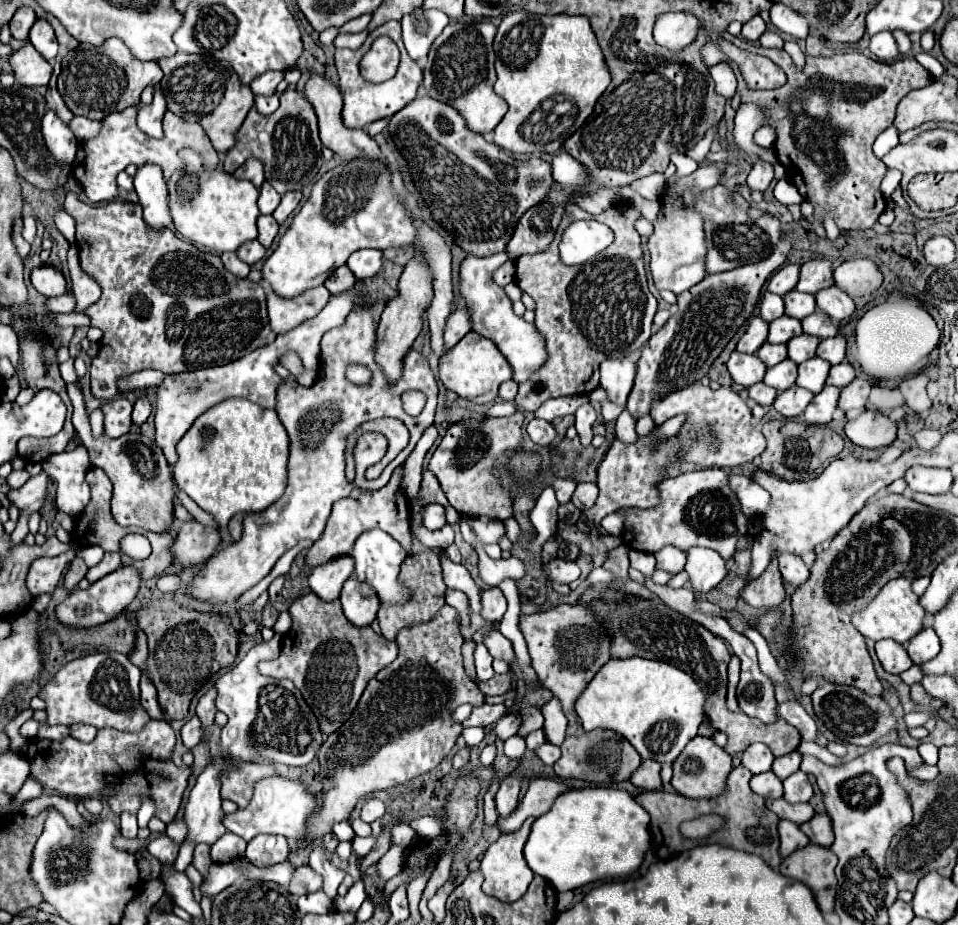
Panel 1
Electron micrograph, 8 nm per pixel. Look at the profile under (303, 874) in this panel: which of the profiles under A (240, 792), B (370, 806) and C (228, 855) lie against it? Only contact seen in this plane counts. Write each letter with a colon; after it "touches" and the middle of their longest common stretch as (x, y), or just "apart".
A: apart
B: apart
C: apart

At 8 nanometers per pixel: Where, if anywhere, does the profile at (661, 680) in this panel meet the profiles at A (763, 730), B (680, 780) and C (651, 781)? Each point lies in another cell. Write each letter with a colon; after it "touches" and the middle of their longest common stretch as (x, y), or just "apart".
A: touches (676, 668)
B: touches (682, 749)
C: touches (654, 760)

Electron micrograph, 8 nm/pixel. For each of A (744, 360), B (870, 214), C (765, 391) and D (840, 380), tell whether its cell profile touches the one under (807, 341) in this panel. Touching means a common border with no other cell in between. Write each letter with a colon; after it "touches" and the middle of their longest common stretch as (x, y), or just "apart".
A: apart
B: apart
C: apart
D: apart

